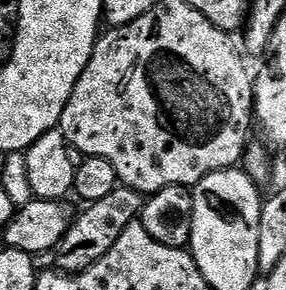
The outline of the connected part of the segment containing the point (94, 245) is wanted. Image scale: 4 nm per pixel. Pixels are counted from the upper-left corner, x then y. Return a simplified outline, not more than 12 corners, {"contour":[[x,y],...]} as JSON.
{"contour":[[119,186],[85,205],[58,243],[57,271],[83,272],[141,217]]}

